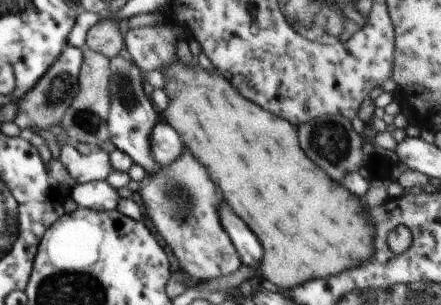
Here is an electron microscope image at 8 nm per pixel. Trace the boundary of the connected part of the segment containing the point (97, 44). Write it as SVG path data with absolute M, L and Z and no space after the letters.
M101 19L98 24L88 29L85 46L109 59L118 56L125 44L122 27L122 22Z

